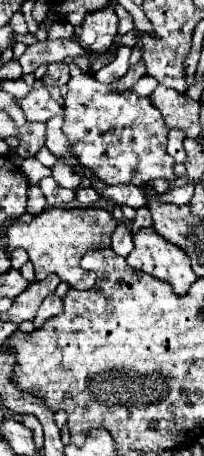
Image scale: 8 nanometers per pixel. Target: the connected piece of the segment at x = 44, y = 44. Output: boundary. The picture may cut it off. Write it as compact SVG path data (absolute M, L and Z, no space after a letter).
M56 39L56 41L40 41L34 45L28 45L24 55L20 57L20 65L24 73L34 73L40 65L50 65L54 61L64 61L64 59L76 59L84 57L86 59L88 51L80 47L74 39Z

